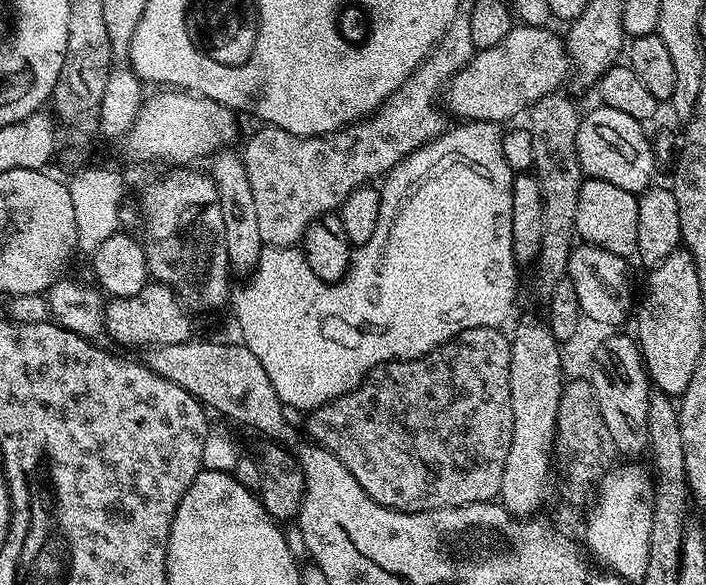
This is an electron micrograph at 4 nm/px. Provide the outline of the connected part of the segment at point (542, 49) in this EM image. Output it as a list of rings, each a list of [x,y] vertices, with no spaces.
[[[520,24],[498,42],[498,46],[481,48],[472,61],[458,70],[448,81],[442,104],[449,113],[460,116],[461,121],[485,120],[503,125],[516,115],[537,104],[543,96],[561,91],[564,79],[570,76],[568,50],[563,39],[552,33],[551,27],[535,28]]]

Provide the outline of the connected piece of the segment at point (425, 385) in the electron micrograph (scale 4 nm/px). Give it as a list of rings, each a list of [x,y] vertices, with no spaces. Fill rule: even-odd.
[[[500,328],[462,330],[454,338],[450,338],[444,344],[439,344],[433,352],[427,352],[425,356],[419,356],[413,360],[391,360],[385,364],[380,364],[377,368],[370,369],[368,375],[364,377],[364,381],[353,392],[347,392],[345,396],[340,396],[337,400],[332,400],[320,408],[313,408],[311,412],[307,413],[307,439],[321,444],[326,450],[330,450],[330,454],[334,454],[334,458],[338,458],[338,462],[342,462],[342,466],[346,466],[346,470],[350,470],[350,474],[354,474],[354,478],[358,478],[358,486],[362,486],[362,490],[366,490],[366,494],[370,494],[370,498],[374,498],[374,502],[378,502],[383,508],[392,508],[395,512],[429,512],[439,508],[453,508],[454,506],[466,506],[467,504],[487,504],[495,501],[500,494],[502,470],[506,470],[506,454],[510,454],[510,438],[514,434],[514,410],[510,406],[510,354],[512,353],[512,346],[509,337],[505,333],[503,336],[502,333],[503,331]]]

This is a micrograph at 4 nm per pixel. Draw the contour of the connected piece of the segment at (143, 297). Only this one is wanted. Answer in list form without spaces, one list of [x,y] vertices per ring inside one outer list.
[[[150,282],[138,294],[130,298],[112,298],[104,305],[104,330],[110,337],[113,336],[120,344],[129,344],[132,348],[147,349],[157,344],[173,344],[174,342],[186,342],[193,339],[192,320],[189,309],[185,307],[179,296],[165,284]]]

